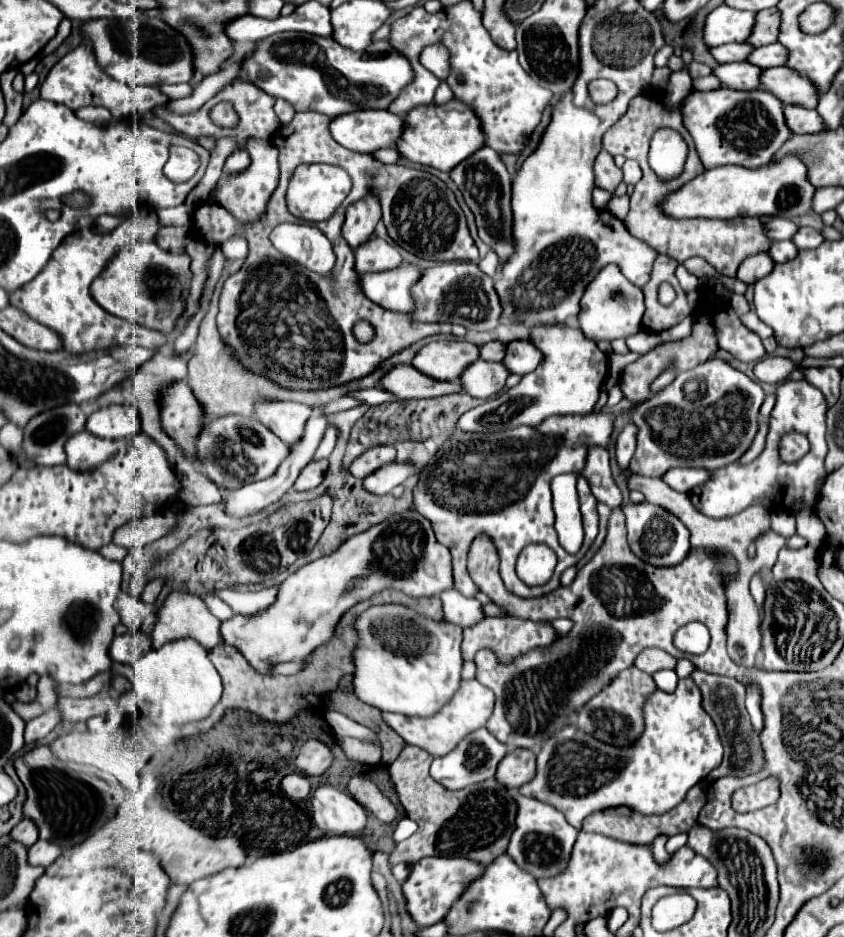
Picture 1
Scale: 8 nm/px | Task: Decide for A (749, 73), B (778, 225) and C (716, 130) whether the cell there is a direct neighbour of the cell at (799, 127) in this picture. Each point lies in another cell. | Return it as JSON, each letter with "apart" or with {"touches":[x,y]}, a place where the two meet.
{"A":"apart","B":"apart","C":{"touches":[785,121]}}

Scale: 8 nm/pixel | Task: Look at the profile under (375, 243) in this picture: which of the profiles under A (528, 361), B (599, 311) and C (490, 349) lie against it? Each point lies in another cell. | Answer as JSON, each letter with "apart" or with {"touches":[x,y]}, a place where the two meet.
{"A":"apart","B":"apart","C":"apart"}

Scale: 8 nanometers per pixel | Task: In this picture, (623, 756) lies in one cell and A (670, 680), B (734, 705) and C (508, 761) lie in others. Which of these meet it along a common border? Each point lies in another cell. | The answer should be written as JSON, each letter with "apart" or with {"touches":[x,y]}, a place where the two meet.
{"A":{"touches":[669,691]},"B":{"touches":[714,725]},"C":{"touches":[534,772]}}

